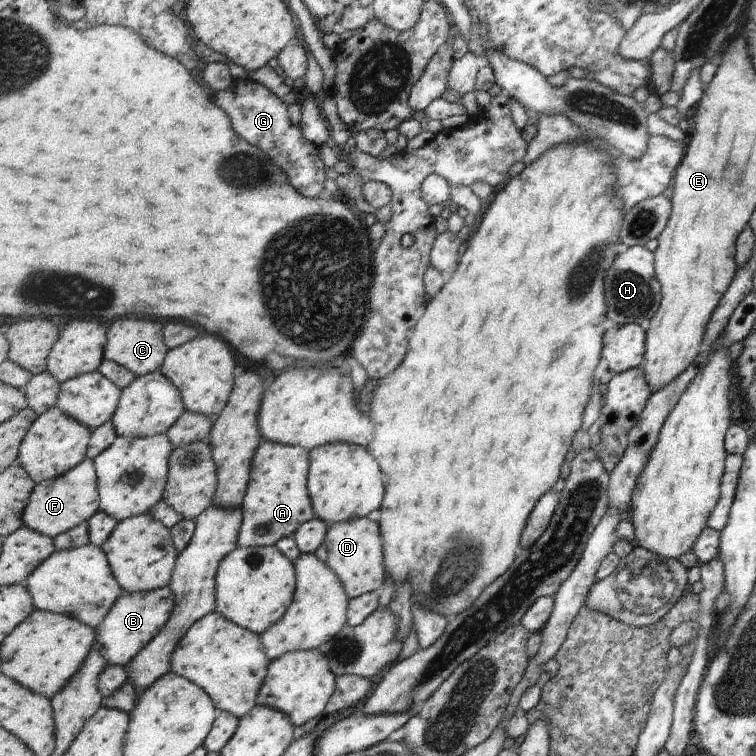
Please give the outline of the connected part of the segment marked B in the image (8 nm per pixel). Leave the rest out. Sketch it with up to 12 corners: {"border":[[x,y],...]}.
{"border":[[169,587],[119,598],[97,628],[105,701],[174,613]]}

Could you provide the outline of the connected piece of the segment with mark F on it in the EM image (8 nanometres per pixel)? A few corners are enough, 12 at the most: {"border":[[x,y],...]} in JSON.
{"border":[[87,458],[36,484],[24,526],[55,539],[99,511]]}

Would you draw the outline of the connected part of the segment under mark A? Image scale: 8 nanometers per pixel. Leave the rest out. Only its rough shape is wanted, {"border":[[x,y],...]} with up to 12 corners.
{"border":[[263,440],[239,547],[276,546],[317,518],[309,451]]}

